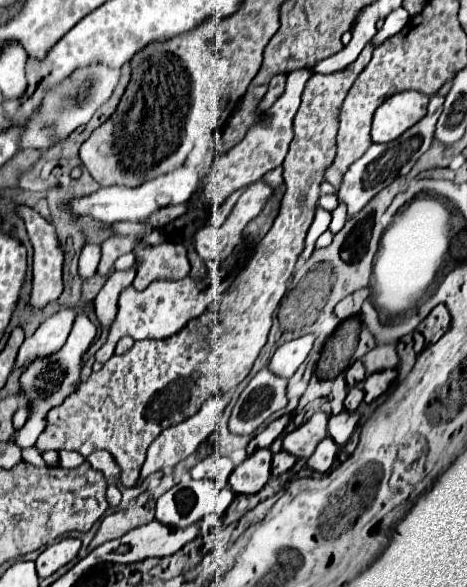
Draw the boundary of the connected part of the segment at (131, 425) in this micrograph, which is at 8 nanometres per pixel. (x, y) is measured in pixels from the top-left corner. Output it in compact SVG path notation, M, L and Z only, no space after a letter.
M368 43L346 69L328 75L316 73L306 81L302 105L294 117L294 139L282 163L282 177L288 189L274 225L256 245L246 269L242 269L238 289L226 293L218 309L210 309L198 321L190 321L178 335L160 341L136 341L124 355L112 355L100 371L92 373L86 383L80 383L76 393L48 413L48 427L34 445L38 453L66 449L88 457L96 449L106 449L122 469L122 485L134 487L146 459L146 449L158 433L194 415L210 397L228 393L244 381L266 343L272 315L286 293L286 281L294 273L308 227L314 221L324 173L336 157L342 101L372 59L372 51L374 43Z

